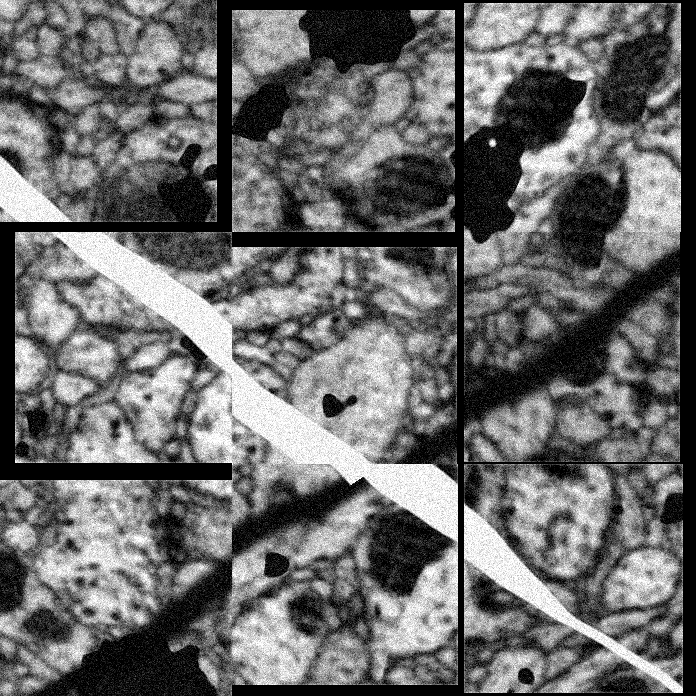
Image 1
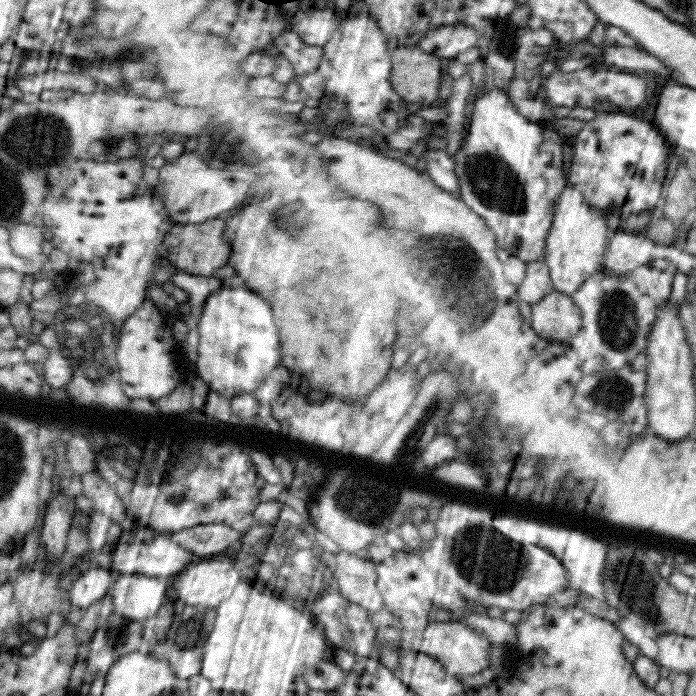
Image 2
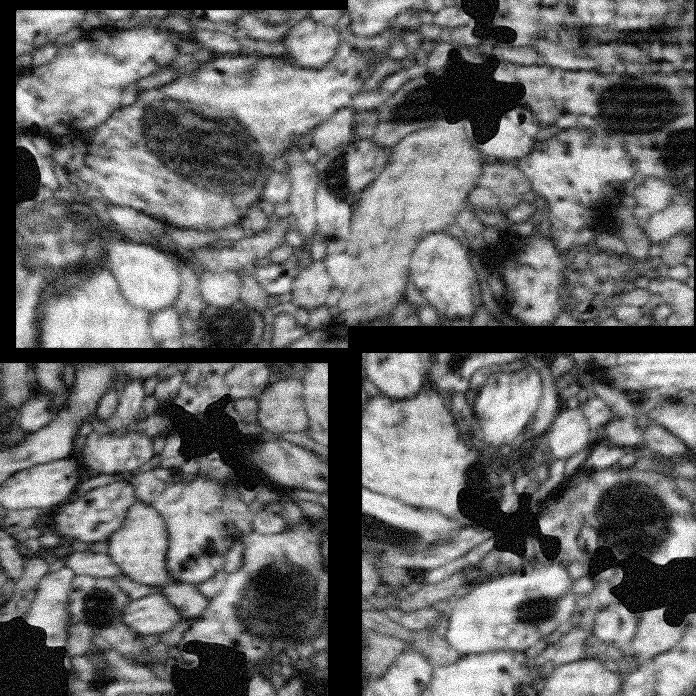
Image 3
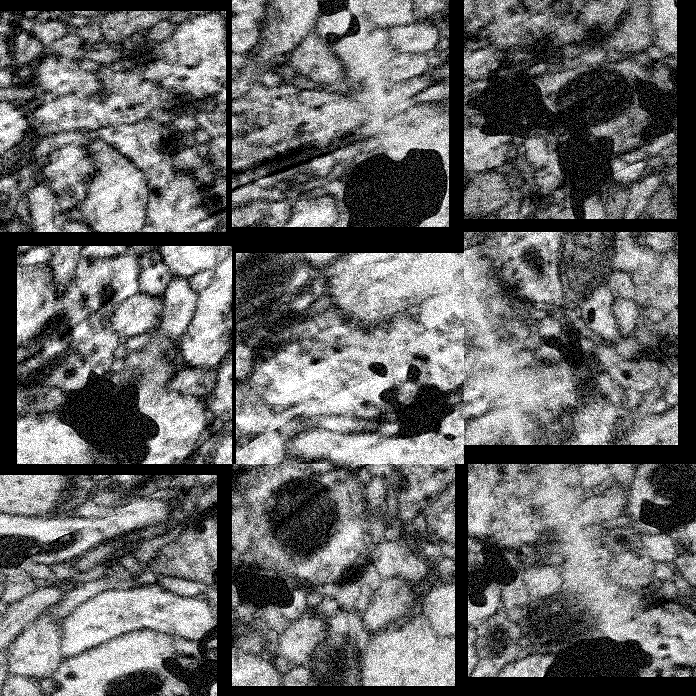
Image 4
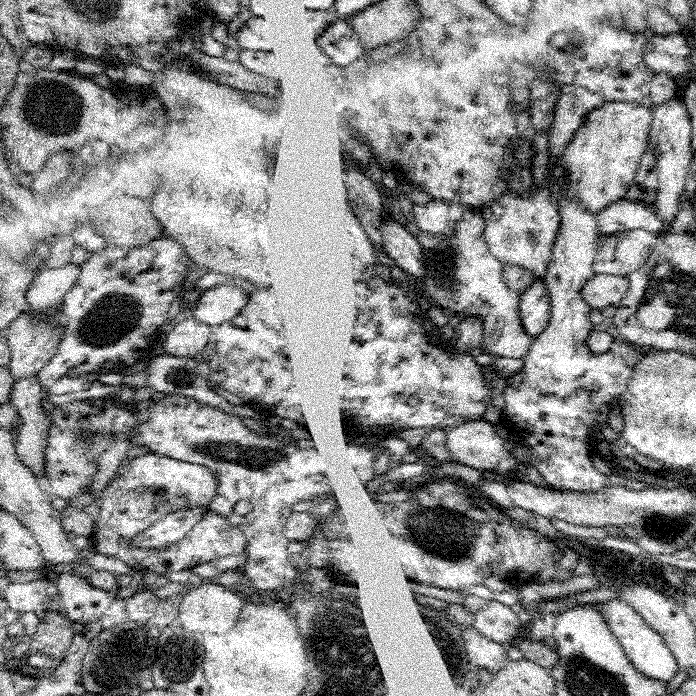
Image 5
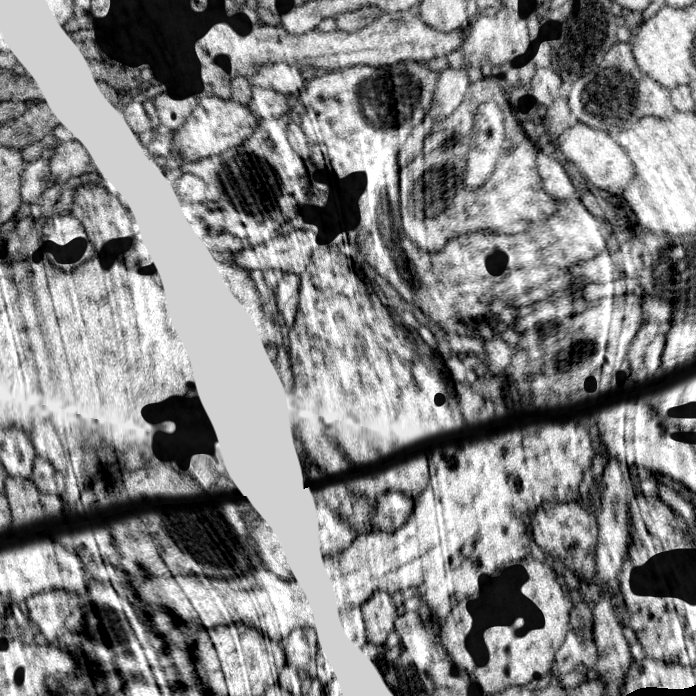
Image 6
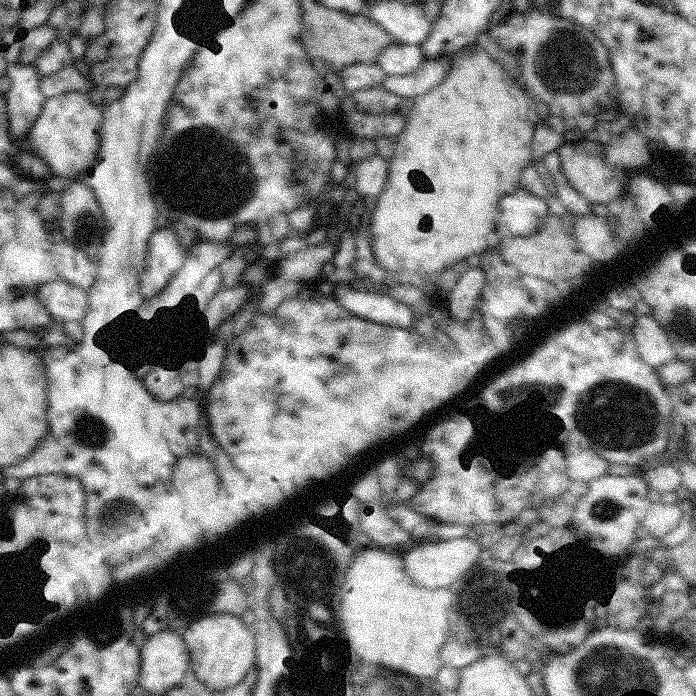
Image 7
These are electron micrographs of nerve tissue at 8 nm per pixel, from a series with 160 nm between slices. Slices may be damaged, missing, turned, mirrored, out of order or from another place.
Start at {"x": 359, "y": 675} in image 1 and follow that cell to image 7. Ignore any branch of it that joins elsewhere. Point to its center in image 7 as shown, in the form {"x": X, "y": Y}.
{"x": 336, "y": 37}

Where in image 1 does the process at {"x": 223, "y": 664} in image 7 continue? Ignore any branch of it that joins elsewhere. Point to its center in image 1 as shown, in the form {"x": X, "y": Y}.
{"x": 504, "y": 16}

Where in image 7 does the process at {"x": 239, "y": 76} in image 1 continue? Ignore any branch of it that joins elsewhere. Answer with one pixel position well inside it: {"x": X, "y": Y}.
{"x": 438, "y": 564}

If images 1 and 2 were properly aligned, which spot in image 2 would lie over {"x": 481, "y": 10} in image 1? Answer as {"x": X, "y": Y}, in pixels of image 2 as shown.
{"x": 434, "y": 665}

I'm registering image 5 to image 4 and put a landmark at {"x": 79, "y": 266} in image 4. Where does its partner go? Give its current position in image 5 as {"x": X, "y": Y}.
{"x": 653, "y": 240}

